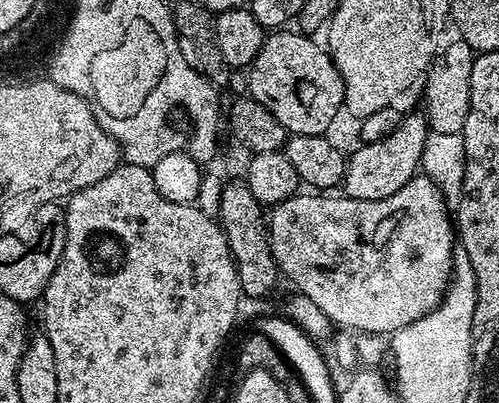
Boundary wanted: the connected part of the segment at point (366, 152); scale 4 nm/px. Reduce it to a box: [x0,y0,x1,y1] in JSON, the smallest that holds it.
[342,111,429,201]

